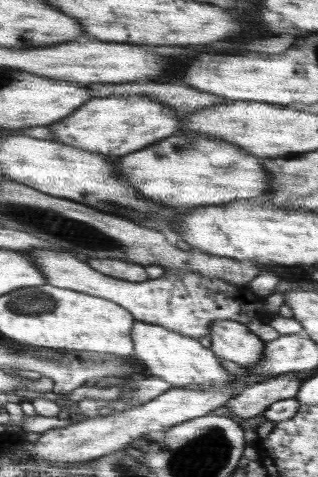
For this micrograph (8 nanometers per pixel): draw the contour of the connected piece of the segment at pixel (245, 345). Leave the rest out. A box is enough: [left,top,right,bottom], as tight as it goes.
[211,320,267,367]

